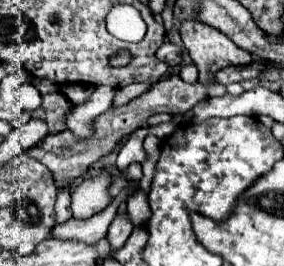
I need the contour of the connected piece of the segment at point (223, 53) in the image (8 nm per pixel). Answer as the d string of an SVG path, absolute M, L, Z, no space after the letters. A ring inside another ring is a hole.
M184 21L180 25L180 35L184 47L188 49L194 65L198 67L200 81L208 87L208 95L224 95L224 87L216 85L214 75L216 71L228 65L248 65L252 63L252 55L238 45L234 45L222 31L208 27L202 33L202 25L198 21Z

